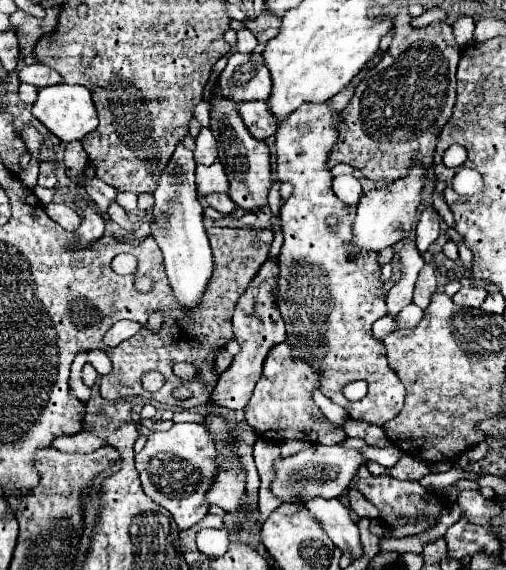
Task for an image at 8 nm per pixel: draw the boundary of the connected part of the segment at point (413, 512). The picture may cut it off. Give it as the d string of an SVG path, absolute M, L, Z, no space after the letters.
M363 463L359 467L359 473L353 477L353 481L348 488L357 489L359 493L363 493L363 497L367 501L371 501L381 511L381 517L391 527L401 527L405 523L415 523L419 513L421 513L421 517L433 517L437 521L439 513L441 513L441 507L443 507L441 501L433 493L429 493L425 487L421 487L415 481L399 481L399 479L393 479L389 475L373 477L367 469L367 463Z

